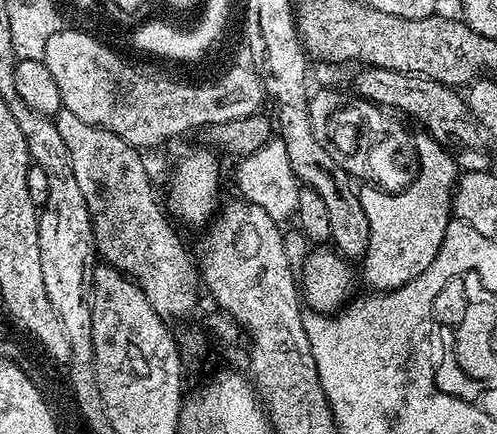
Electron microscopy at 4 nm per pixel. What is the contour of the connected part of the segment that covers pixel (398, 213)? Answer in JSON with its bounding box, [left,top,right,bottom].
[361,131,460,291]

